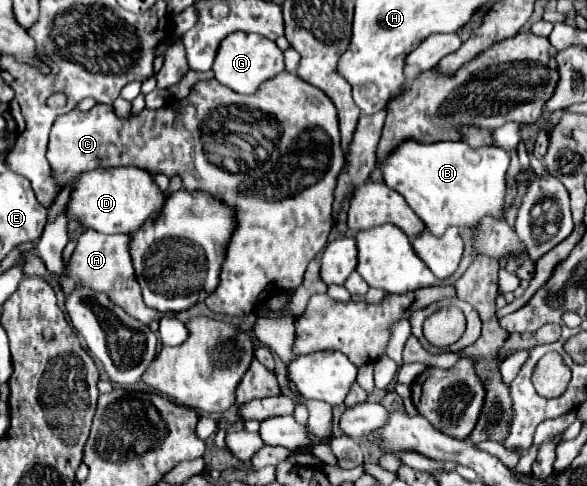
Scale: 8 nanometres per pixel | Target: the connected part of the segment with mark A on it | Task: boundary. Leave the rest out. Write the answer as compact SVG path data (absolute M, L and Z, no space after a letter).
M86 229L78 237L78 243L76 243L64 275L52 275L46 269L44 261L31 252L24 255L22 269L26 276L44 277L44 279L58 281L64 295L70 295L78 285L88 287L88 289L98 291L98 293L104 293L104 295L108 295L108 299L112 303L122 307L128 315L132 315L134 319L138 319L144 325L150 325L152 321L158 321L162 317L162 313L156 311L156 309L146 307L144 301L142 301L142 291L140 291L138 281L136 281L134 267L132 267L132 257L130 257L130 249L128 249L130 241L132 241L130 235L104 235L104 233Z

